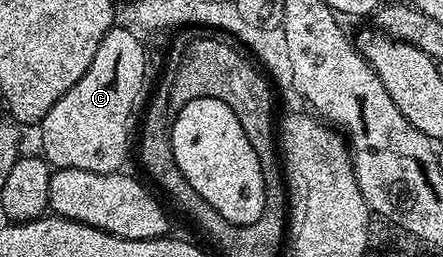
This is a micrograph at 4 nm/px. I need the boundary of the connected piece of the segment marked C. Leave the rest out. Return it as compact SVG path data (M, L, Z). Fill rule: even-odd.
M114 27L98 43L98 51L90 67L86 67L86 75L46 111L46 115L38 122L40 129L40 149L45 161L53 170L77 169L78 171L94 171L95 173L114 173L121 168L124 156L128 153L128 124L132 121L132 112L136 109L136 100L140 92L146 88L144 67L146 64L146 45L139 41L137 34L131 29Z

